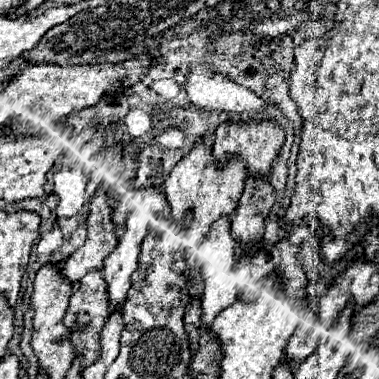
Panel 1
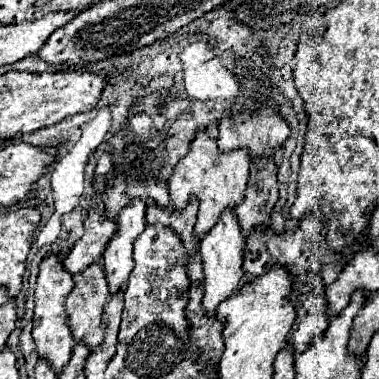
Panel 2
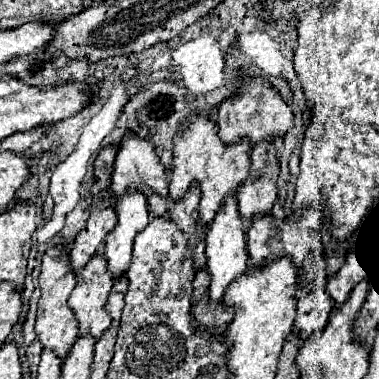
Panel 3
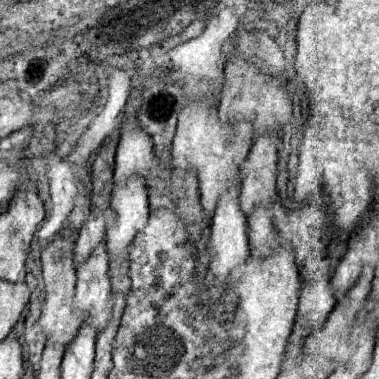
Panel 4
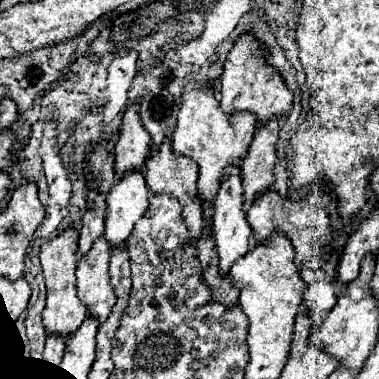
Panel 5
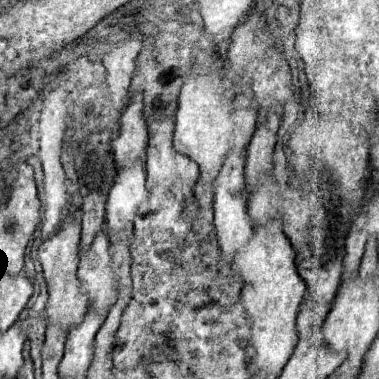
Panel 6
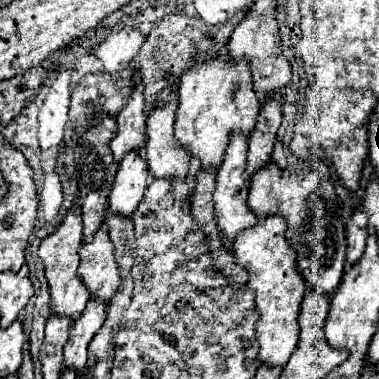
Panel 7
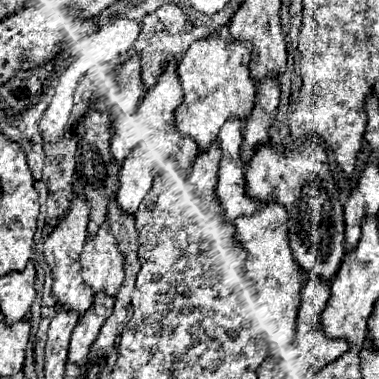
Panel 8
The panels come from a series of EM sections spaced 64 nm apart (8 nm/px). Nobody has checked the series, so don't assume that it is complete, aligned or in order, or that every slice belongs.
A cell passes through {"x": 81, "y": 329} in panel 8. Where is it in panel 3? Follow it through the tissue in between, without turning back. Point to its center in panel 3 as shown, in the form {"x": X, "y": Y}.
{"x": 76, "y": 371}

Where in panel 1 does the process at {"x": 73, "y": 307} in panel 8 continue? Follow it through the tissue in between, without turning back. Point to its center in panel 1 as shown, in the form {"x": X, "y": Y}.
{"x": 51, "y": 341}

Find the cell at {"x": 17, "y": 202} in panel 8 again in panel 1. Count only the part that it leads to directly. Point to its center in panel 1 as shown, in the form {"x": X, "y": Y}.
{"x": 0, "y": 247}

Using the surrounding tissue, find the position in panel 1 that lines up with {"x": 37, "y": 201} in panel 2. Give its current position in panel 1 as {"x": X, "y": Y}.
{"x": 40, "y": 203}

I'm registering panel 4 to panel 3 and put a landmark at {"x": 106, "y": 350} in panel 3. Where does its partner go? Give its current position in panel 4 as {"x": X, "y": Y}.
{"x": 106, "y": 350}

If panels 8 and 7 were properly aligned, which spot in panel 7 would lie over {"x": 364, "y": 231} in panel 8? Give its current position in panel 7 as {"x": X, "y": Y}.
{"x": 367, "y": 236}

